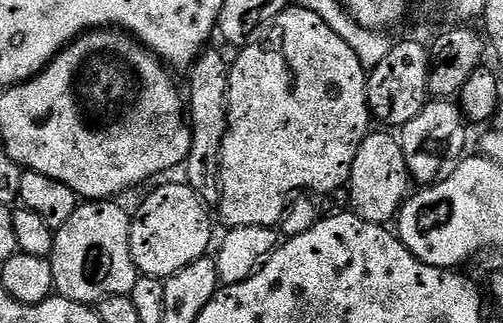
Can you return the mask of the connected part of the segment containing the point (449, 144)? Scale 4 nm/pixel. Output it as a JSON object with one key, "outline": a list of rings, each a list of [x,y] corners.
{"outline":[[[431,98],[424,109],[420,109],[420,113],[408,121],[408,125],[401,127],[400,142],[404,149],[404,161],[415,184],[433,185],[454,170],[464,155],[462,150],[466,147],[466,125],[467,120],[457,102]]]}

